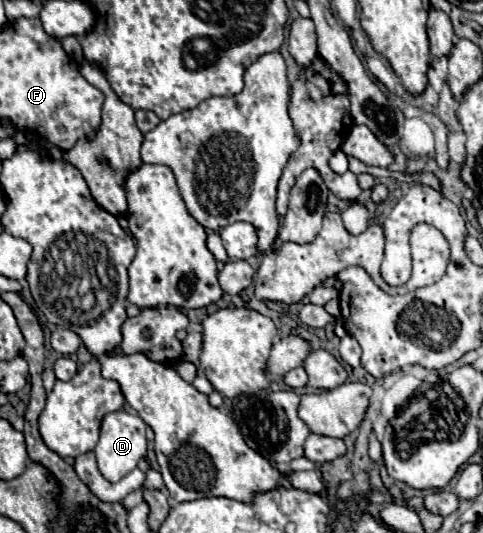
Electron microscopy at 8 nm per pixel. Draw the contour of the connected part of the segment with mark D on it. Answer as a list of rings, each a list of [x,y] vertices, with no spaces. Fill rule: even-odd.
[[[127,410],[109,412],[109,414],[103,418],[99,444],[95,446],[95,456],[97,456],[99,470],[103,472],[103,476],[105,476],[107,480],[119,482],[127,472],[131,472],[131,468],[135,468],[135,464],[137,464],[141,458],[145,458],[145,454],[147,454],[145,428],[147,428],[147,424],[145,424],[139,416],[129,414]]]

